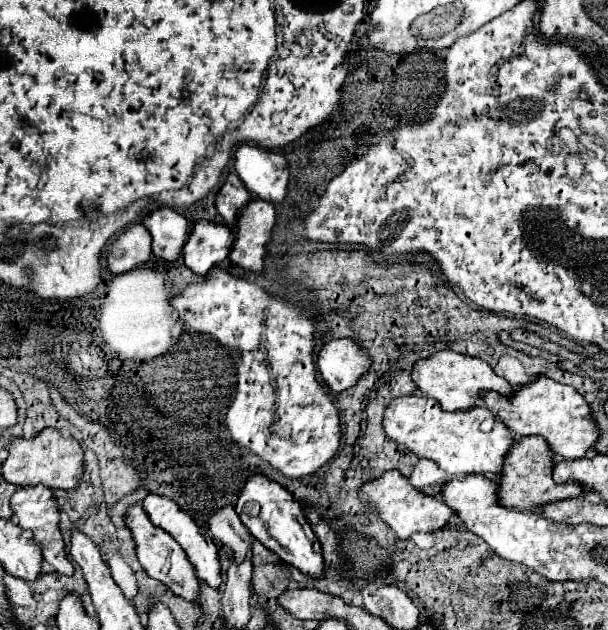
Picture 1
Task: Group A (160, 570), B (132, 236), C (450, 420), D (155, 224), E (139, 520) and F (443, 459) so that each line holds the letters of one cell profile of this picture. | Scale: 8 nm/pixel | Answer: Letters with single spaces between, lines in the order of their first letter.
A E
B
C F
D

